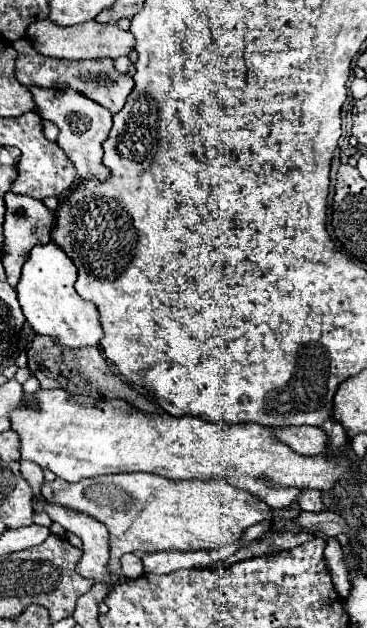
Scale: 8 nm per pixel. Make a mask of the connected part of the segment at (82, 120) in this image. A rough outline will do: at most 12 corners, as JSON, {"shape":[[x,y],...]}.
{"shape":[[29,91],[75,165],[69,189],[107,181],[111,113],[77,91]]}

